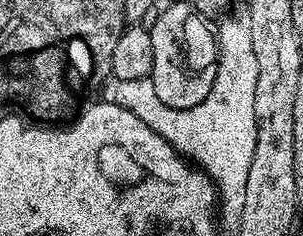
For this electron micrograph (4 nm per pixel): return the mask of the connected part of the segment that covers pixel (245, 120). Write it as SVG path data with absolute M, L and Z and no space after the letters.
M229 18L221 30L219 26L216 36L219 51L217 75L203 104L195 104L195 108L186 110L167 108L151 88L139 88L135 80L114 81L111 101L139 116L147 128L159 132L163 140L167 140L197 169L203 170L219 195L220 213L222 210L227 217L237 220L247 192L247 172L251 168L257 139L255 80L259 80L259 64L255 61L248 21Z

